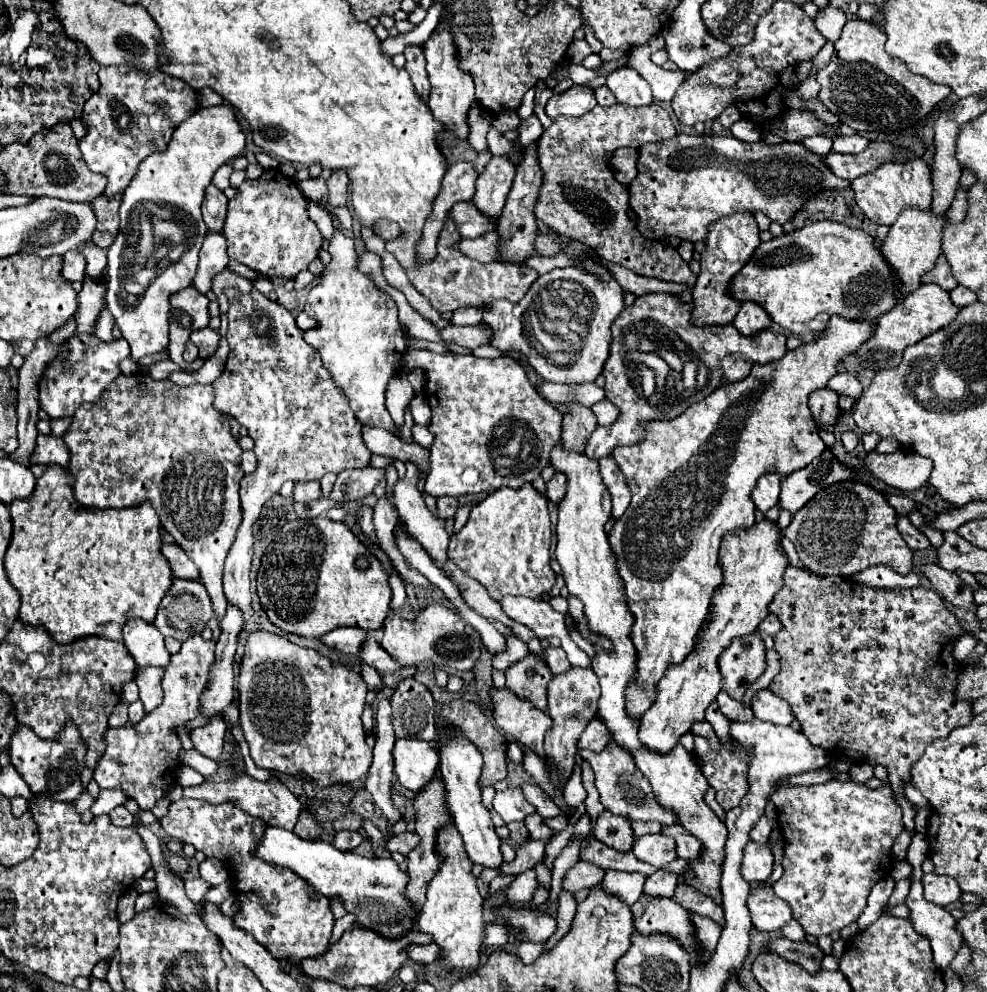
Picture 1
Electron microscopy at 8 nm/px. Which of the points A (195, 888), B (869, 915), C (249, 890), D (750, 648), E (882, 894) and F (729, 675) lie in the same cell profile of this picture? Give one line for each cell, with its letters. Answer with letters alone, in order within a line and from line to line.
A
B E
C
D F

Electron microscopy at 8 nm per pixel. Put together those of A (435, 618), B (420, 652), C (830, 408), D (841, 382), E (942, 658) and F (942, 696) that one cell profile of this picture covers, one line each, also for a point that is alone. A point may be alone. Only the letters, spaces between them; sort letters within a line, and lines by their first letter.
A B
C
D
E F

